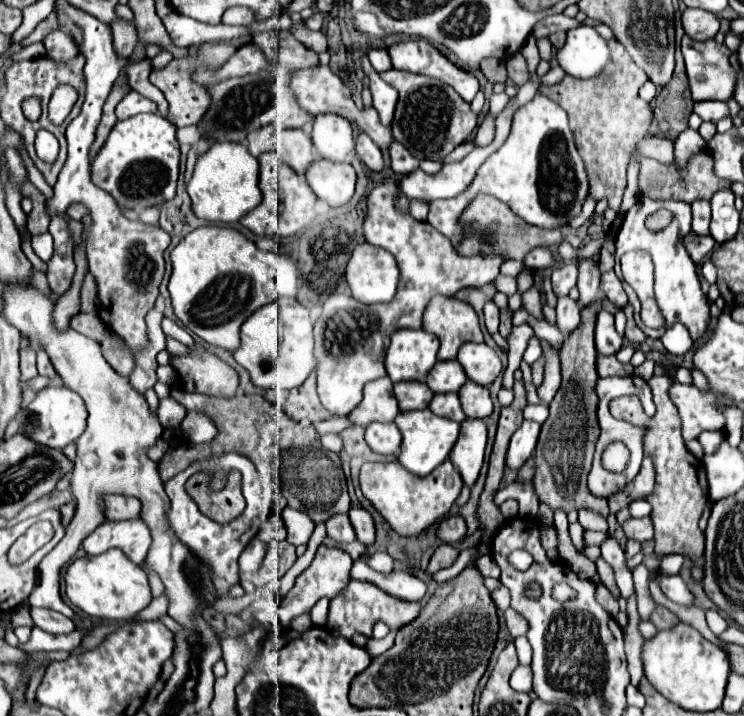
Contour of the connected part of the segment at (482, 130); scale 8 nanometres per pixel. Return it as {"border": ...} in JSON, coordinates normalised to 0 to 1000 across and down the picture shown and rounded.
{"border":[[[656,156],[651,170],[642,176],[642,184],[640,184],[637,196],[642,198],[642,204],[653,204],[653,201],[659,201],[664,196],[664,187],[667,187],[667,173],[664,173],[661,159]]]}

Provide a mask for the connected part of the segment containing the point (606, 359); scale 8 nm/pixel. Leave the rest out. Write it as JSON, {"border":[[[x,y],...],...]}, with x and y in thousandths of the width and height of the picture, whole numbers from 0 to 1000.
{"border":[[[804,497],[801,514],[804,514],[804,525],[809,525],[809,528],[849,525],[849,520],[852,520],[849,508],[836,508],[828,503],[828,497]]]}

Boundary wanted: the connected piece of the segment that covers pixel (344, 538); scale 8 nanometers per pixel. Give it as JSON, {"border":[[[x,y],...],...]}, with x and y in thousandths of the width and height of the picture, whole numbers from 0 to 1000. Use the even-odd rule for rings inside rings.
{"border":[[[465,718],[446,721],[438,732],[441,732],[441,749],[444,751],[449,751],[454,757],[476,757],[478,754],[478,743],[476,743]]]}

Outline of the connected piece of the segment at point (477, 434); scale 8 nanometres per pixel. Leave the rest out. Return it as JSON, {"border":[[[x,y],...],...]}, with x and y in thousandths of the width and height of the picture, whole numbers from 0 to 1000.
{"border":[[[624,587],[616,617],[605,631],[608,648],[621,662],[621,670],[634,679],[645,662],[653,626],[653,592],[651,587]]]}

